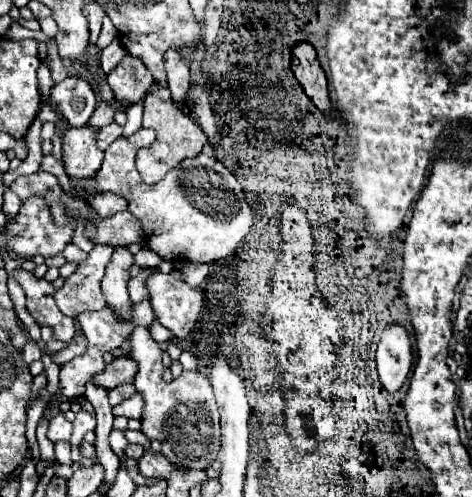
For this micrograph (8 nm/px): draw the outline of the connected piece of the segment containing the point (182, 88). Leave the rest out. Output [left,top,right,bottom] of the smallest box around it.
[165,50,189,104]

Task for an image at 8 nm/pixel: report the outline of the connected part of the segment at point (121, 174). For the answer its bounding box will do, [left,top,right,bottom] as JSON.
[93,128,253,266]

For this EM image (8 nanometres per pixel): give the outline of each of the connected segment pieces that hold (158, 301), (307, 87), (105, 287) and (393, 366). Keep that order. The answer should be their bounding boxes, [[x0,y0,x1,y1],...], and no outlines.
[[147,272,201,338],[291,42,331,110],[101,246,133,320],[377,322,413,390]]

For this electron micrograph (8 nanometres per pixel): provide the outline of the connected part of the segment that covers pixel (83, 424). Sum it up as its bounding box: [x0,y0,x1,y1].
[71,410,95,466]

